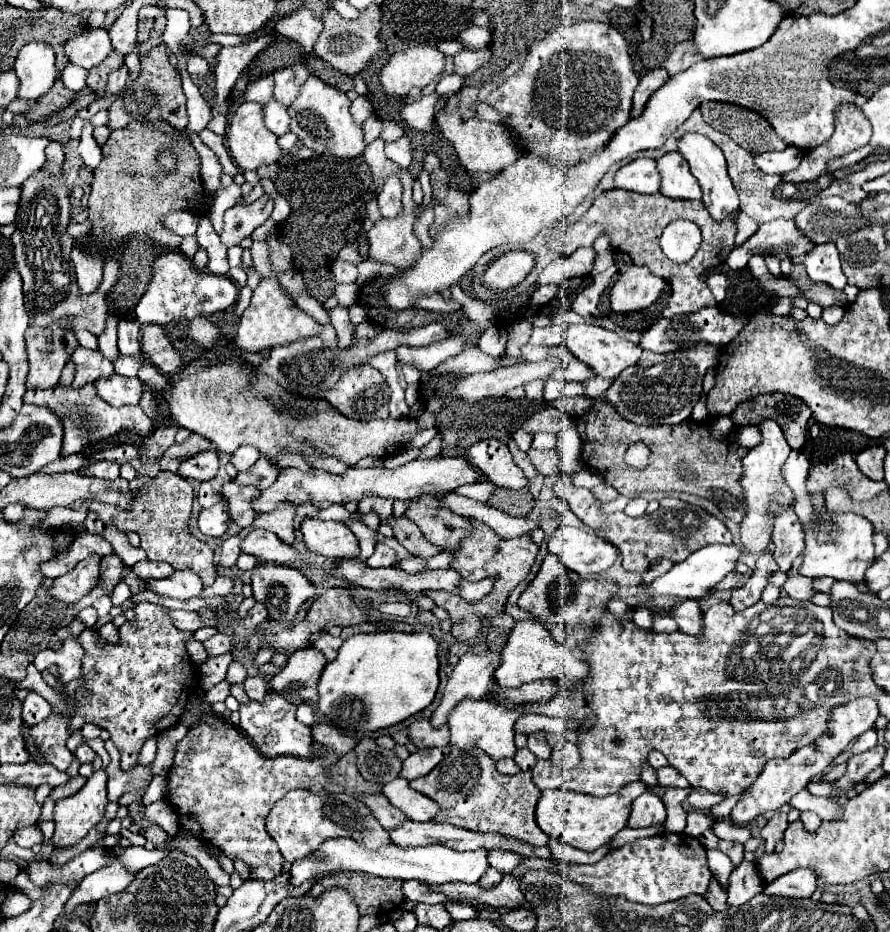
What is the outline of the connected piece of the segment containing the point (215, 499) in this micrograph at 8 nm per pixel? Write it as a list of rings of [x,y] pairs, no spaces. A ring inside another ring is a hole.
[[[204,482],[204,484],[200,484],[200,490],[198,490],[198,502],[200,502],[202,508],[210,508],[214,504],[224,502],[224,496],[220,496],[218,492],[214,492],[212,486],[208,482]]]

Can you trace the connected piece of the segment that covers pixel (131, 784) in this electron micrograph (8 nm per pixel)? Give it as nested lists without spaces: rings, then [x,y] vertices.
[[[108,740],[106,744],[106,750],[110,754],[110,764],[106,768],[106,774],[108,774],[108,798],[110,802],[120,802],[120,798],[128,792],[146,792],[148,784],[150,784],[150,778],[152,778],[152,770],[150,766],[136,766],[128,772],[124,772],[118,764],[118,752],[114,750],[114,744]]]

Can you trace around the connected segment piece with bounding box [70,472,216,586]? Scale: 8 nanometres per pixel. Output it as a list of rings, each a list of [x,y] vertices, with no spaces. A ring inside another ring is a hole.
[[[160,472],[156,478],[148,482],[148,486],[142,486],[134,492],[132,506],[120,508],[112,504],[102,504],[96,500],[76,500],[70,508],[78,510],[80,506],[86,506],[88,512],[98,514],[98,518],[106,524],[114,524],[116,528],[124,532],[138,532],[142,540],[142,550],[148,554],[148,560],[154,562],[168,562],[174,570],[194,570],[204,586],[210,586],[216,578],[216,566],[214,566],[214,550],[198,540],[188,526],[190,512],[192,512],[192,486],[186,478],[174,474],[174,472]]]

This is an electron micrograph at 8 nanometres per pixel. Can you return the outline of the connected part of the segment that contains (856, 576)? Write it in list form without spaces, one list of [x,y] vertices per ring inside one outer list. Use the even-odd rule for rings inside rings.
[[[822,506],[820,510],[814,510],[812,522],[804,526],[804,560],[802,566],[798,568],[802,576],[812,576],[812,578],[822,578],[822,576],[832,576],[838,580],[848,580],[848,582],[862,582],[866,568],[874,560],[874,542],[872,542],[872,522],[854,514],[830,514],[828,520],[822,520],[826,516],[826,508]]]

